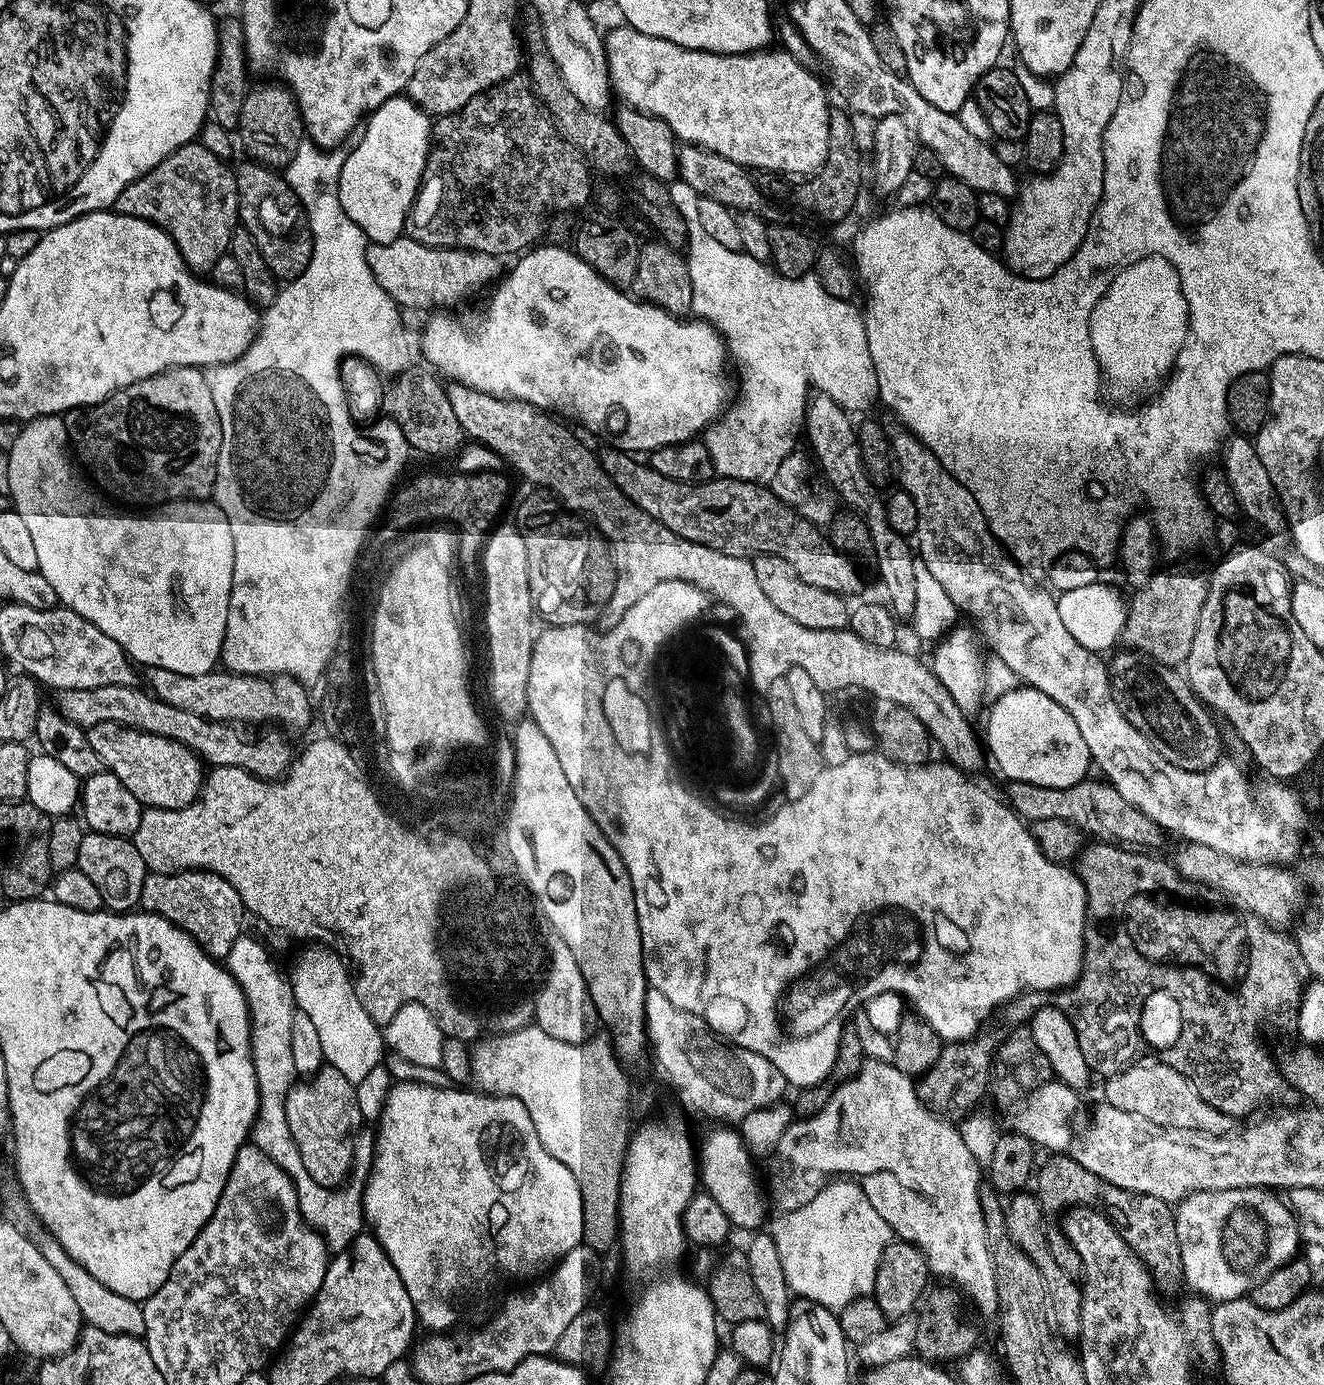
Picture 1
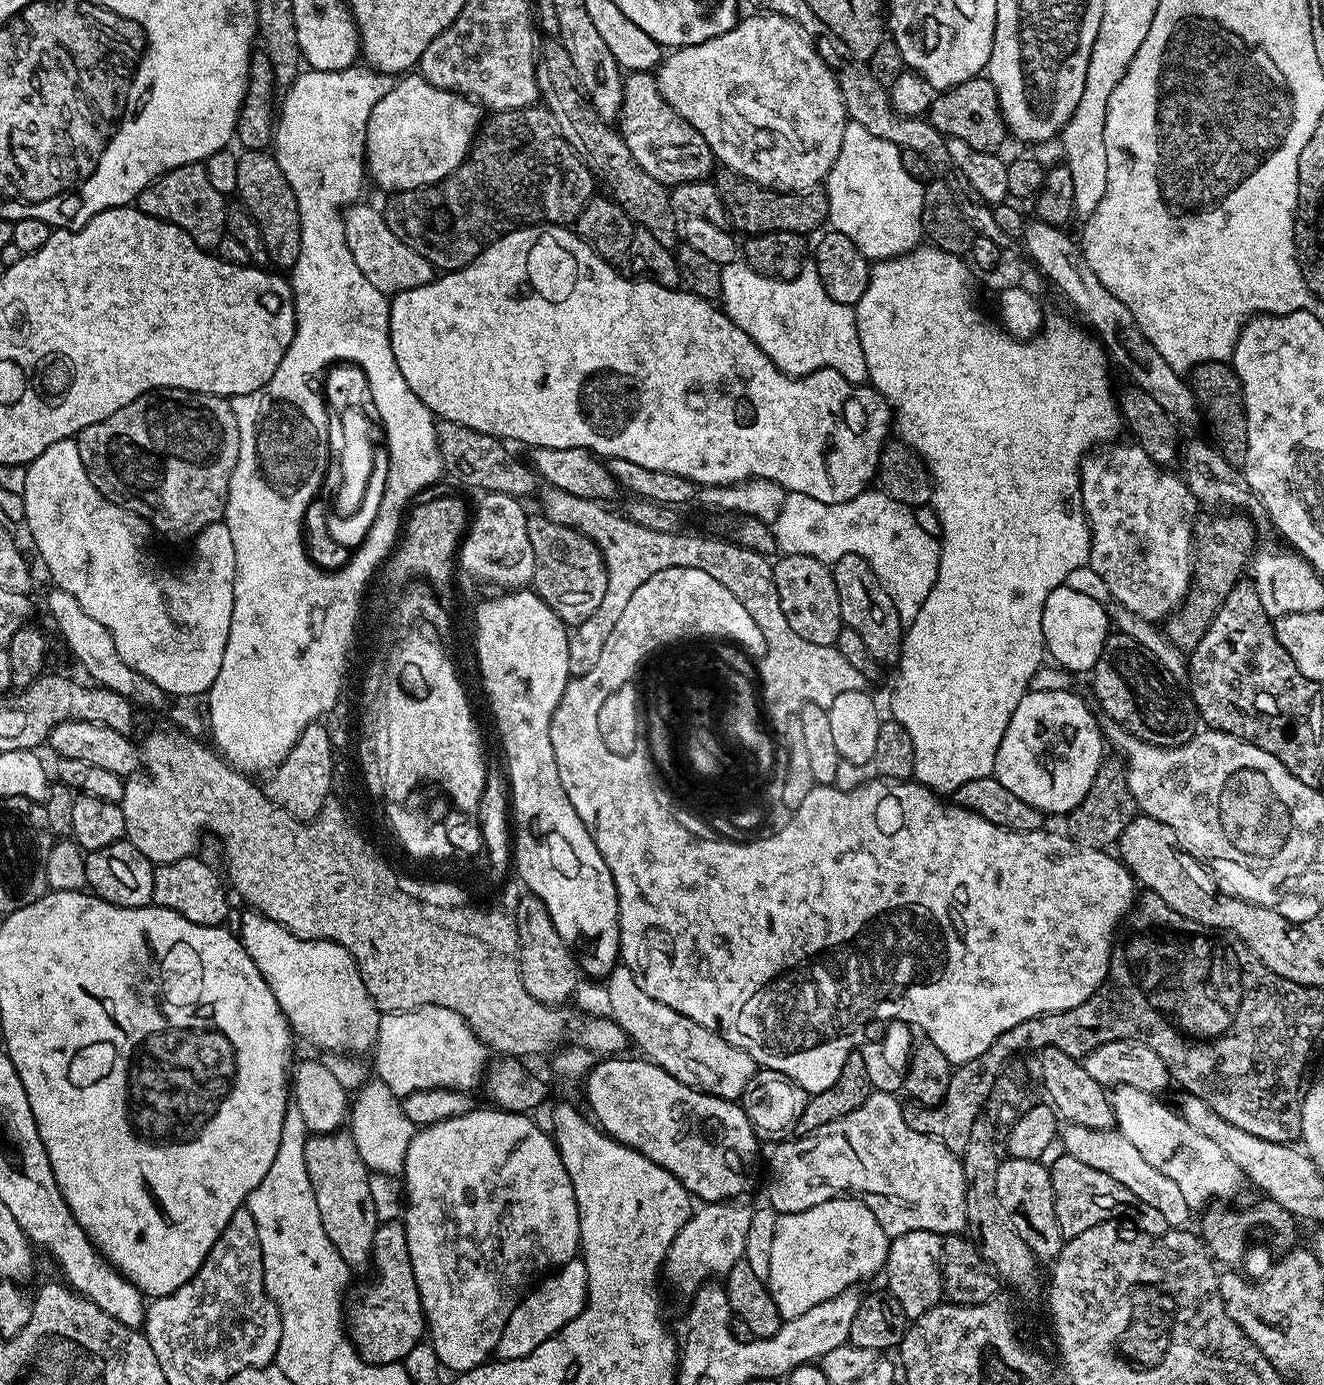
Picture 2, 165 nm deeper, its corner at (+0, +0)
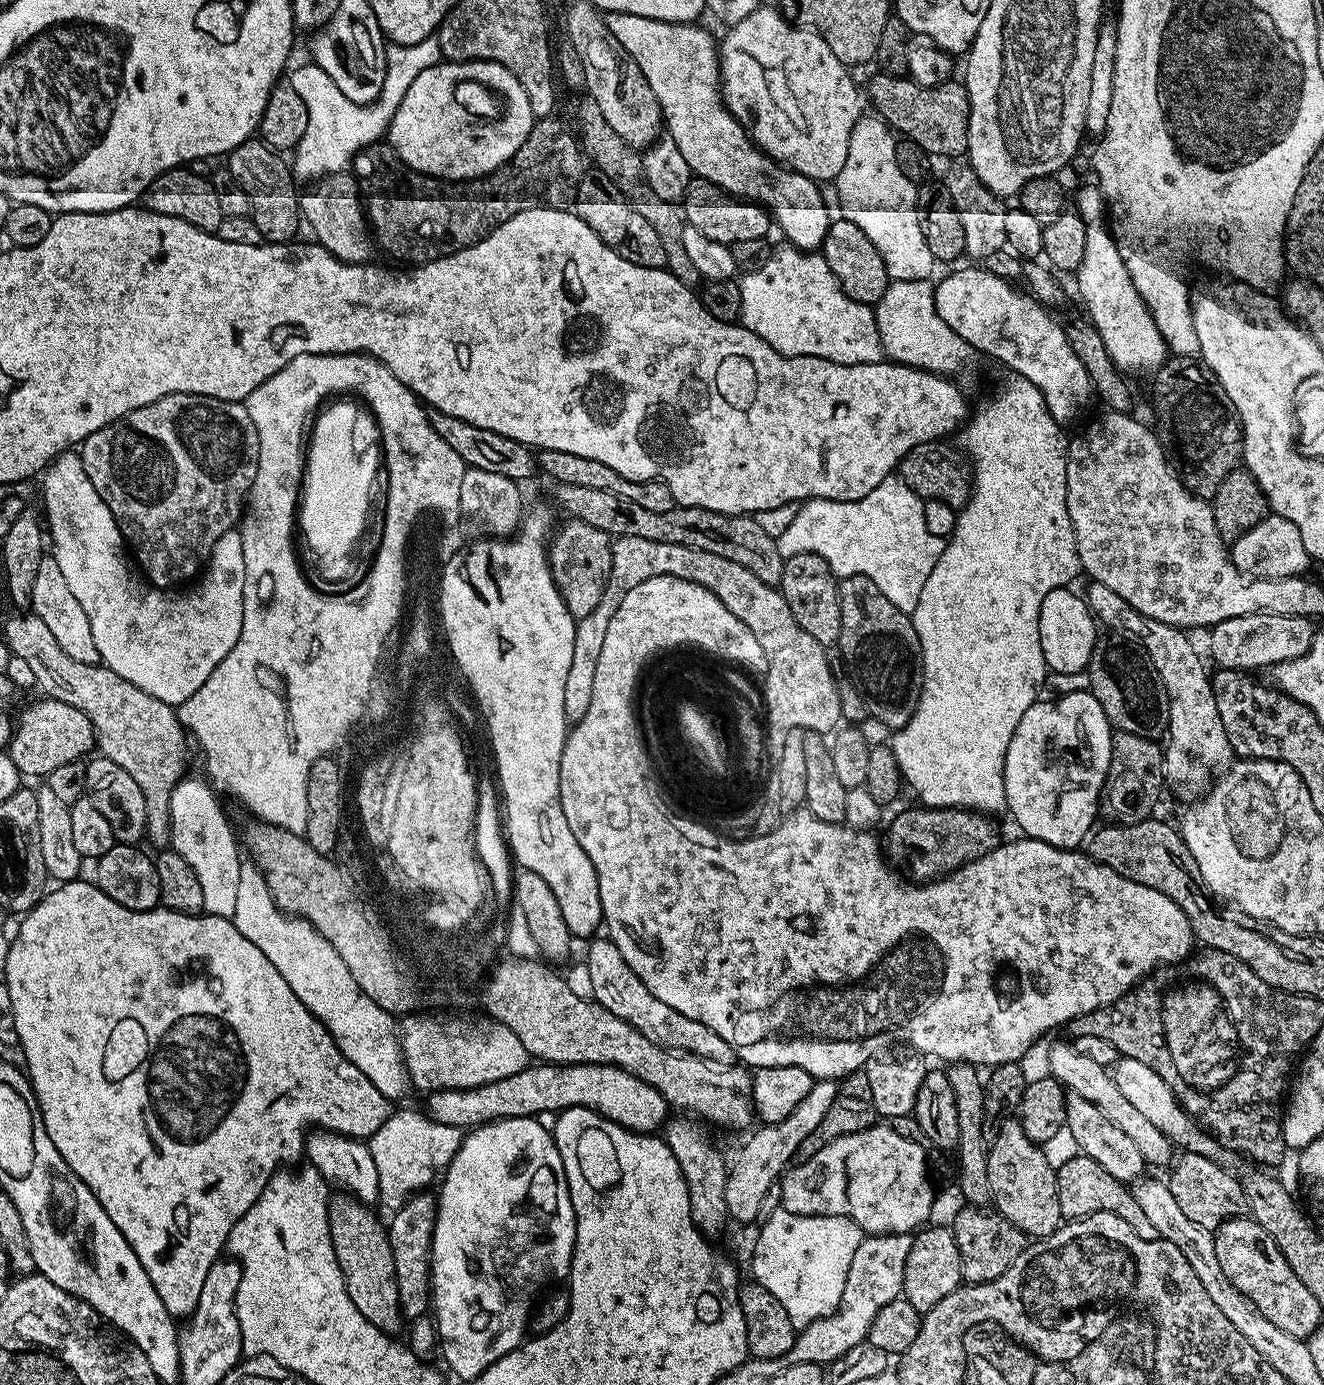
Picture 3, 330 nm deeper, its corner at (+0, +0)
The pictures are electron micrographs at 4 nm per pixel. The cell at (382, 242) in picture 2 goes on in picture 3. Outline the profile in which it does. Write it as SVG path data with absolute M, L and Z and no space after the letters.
M351 171L335 172L319 181L300 197L300 214L305 225L312 227L315 243L321 244L347 264L367 264L373 259L374 237L366 215L360 185Z

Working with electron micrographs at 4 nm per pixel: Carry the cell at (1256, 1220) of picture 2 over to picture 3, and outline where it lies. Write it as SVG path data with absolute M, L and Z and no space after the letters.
M1184 1152L1181 1157L1180 1161L1177 1159L1171 1165L1172 1173L1166 1176L1166 1183L1170 1194L1174 1194L1174 1202L1178 1202L1182 1214L1186 1214L1190 1222L1205 1230L1215 1230L1224 1221L1233 1220L1235 1216L1249 1215L1246 1194L1240 1185L1239 1175L1231 1176L1223 1168L1223 1163L1206 1158L1202 1154Z

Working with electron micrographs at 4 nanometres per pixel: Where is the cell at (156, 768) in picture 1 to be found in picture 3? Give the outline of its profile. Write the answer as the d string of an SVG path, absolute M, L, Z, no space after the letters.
M51 698L39 699L29 708L22 709L20 716L18 712L14 720L12 741L6 749L8 757L14 762L14 766L18 766L21 777L24 778L47 778L58 766L66 766L66 762L84 760L96 748L94 726L90 718L82 714L82 710Z

